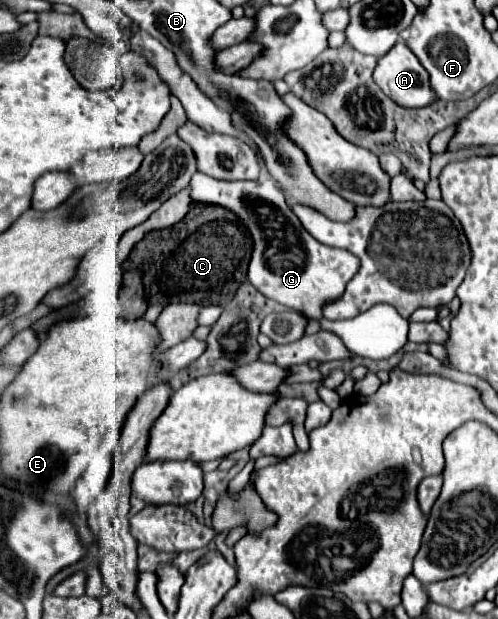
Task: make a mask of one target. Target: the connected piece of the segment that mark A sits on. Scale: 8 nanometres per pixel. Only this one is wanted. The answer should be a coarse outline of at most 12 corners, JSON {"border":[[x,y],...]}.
{"border":[[401,41],[373,79],[403,107],[435,101],[427,71]]}

